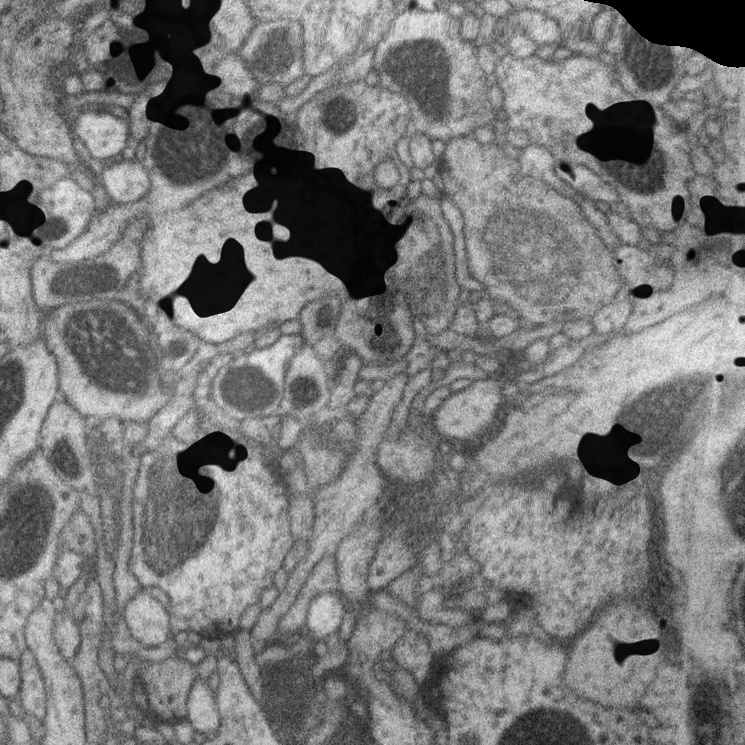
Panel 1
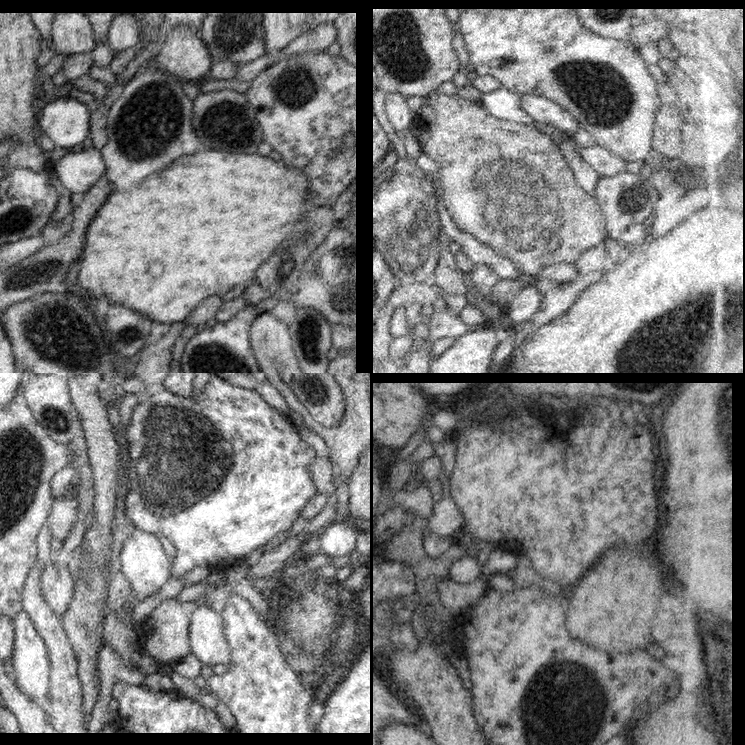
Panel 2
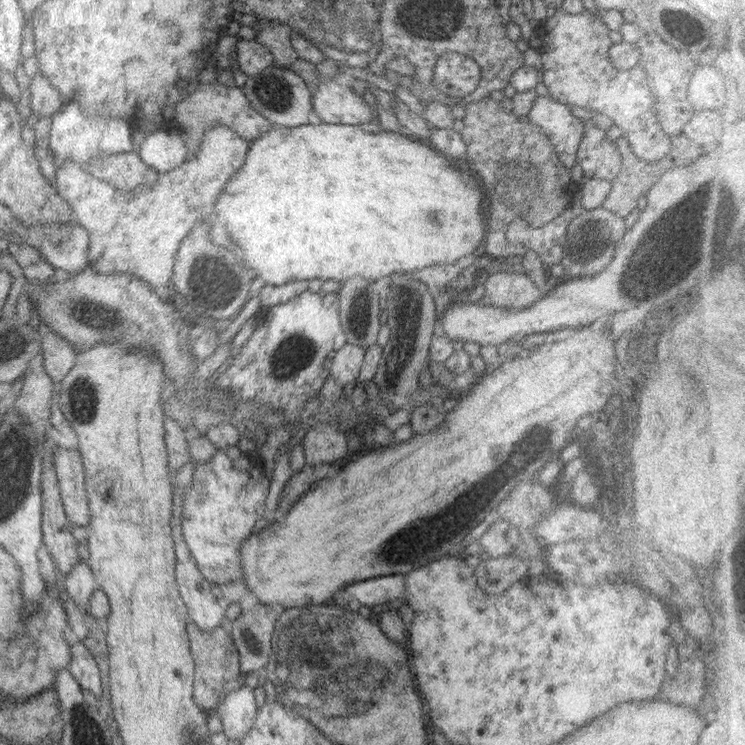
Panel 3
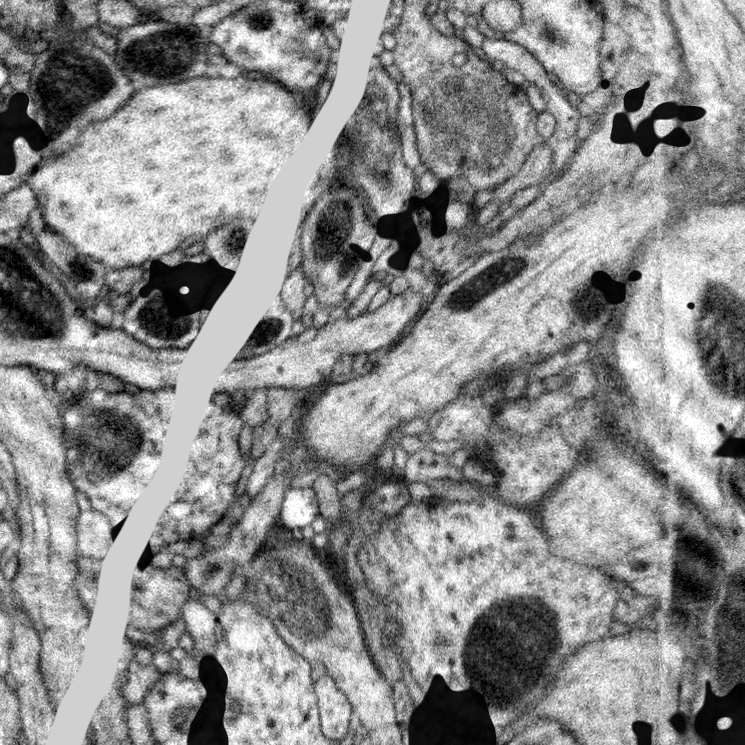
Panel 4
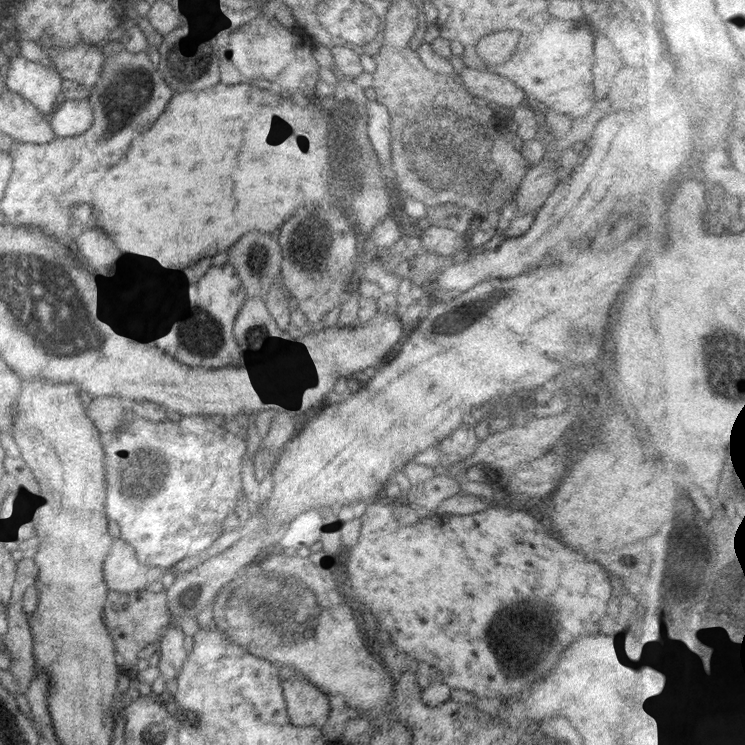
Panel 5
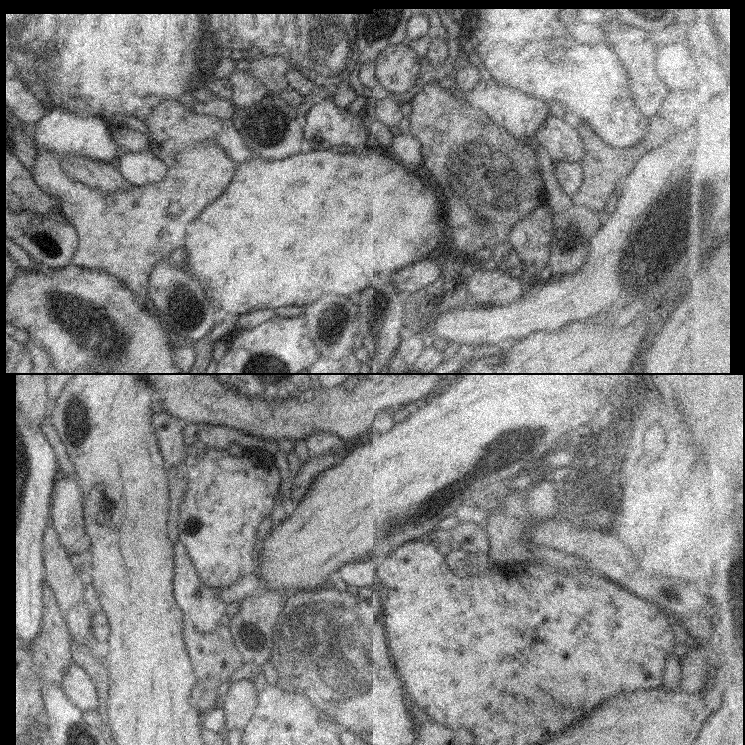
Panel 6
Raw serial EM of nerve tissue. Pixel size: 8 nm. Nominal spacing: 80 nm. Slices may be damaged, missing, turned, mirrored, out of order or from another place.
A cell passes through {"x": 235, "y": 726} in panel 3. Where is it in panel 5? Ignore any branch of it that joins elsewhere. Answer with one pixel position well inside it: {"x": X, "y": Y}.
{"x": 174, "y": 655}

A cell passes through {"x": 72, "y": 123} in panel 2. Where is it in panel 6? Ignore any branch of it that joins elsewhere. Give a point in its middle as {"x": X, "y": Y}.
{"x": 66, "y": 133}

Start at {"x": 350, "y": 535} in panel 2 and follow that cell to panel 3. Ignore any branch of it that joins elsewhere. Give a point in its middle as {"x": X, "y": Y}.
{"x": 371, "y": 593}

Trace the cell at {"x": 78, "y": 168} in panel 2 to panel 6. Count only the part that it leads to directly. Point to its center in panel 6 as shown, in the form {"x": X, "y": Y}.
{"x": 143, "y": 169}

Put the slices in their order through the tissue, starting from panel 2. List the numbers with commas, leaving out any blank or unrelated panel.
2, 1, 4, 5, 6, 3

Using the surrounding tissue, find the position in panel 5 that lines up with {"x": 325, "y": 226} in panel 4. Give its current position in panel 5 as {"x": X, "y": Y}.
{"x": 299, "y": 228}

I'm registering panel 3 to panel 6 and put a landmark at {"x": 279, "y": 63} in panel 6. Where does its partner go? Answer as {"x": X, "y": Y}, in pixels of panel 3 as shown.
{"x": 281, "y": 28}

